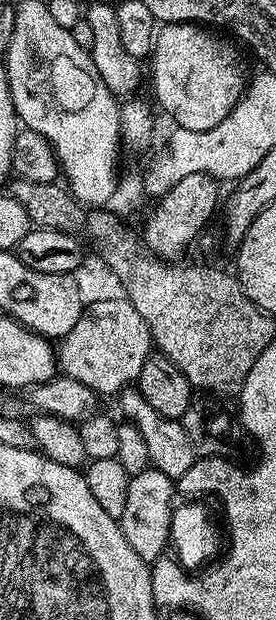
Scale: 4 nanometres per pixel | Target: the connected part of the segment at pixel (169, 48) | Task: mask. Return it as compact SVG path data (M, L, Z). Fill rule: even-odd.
M170 21L155 33L151 62L156 104L161 104L187 131L211 131L215 123L223 123L245 92L247 72L241 66L238 46L228 45L213 33L216 32L187 21Z

